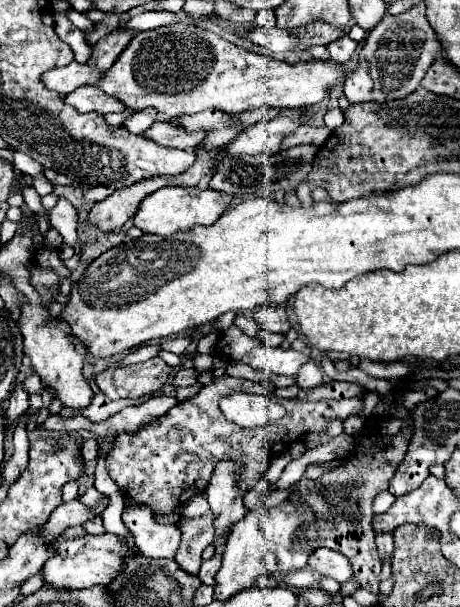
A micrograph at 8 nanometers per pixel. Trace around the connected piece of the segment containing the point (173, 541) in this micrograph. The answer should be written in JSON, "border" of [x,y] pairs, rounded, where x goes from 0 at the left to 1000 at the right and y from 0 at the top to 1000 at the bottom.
{"border":[[[270,824],[265,860],[291,883],[291,896],[304,903],[313,916],[378,919],[391,896],[391,873],[383,870],[383,863],[339,863],[322,834],[296,834],[278,824]]]}

